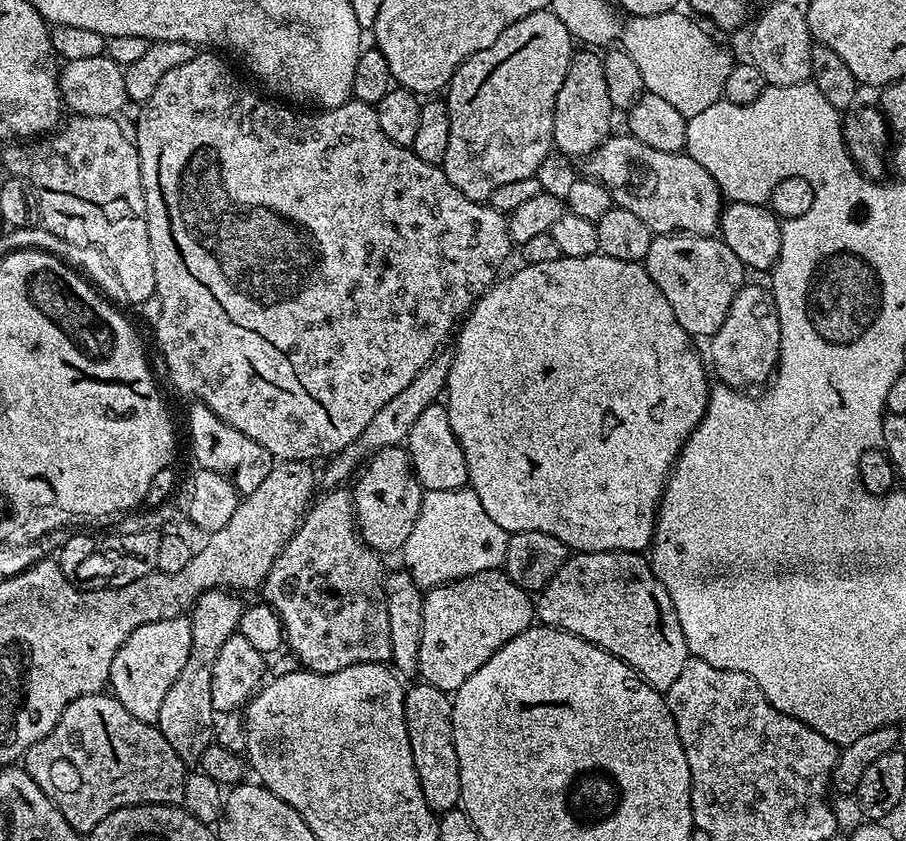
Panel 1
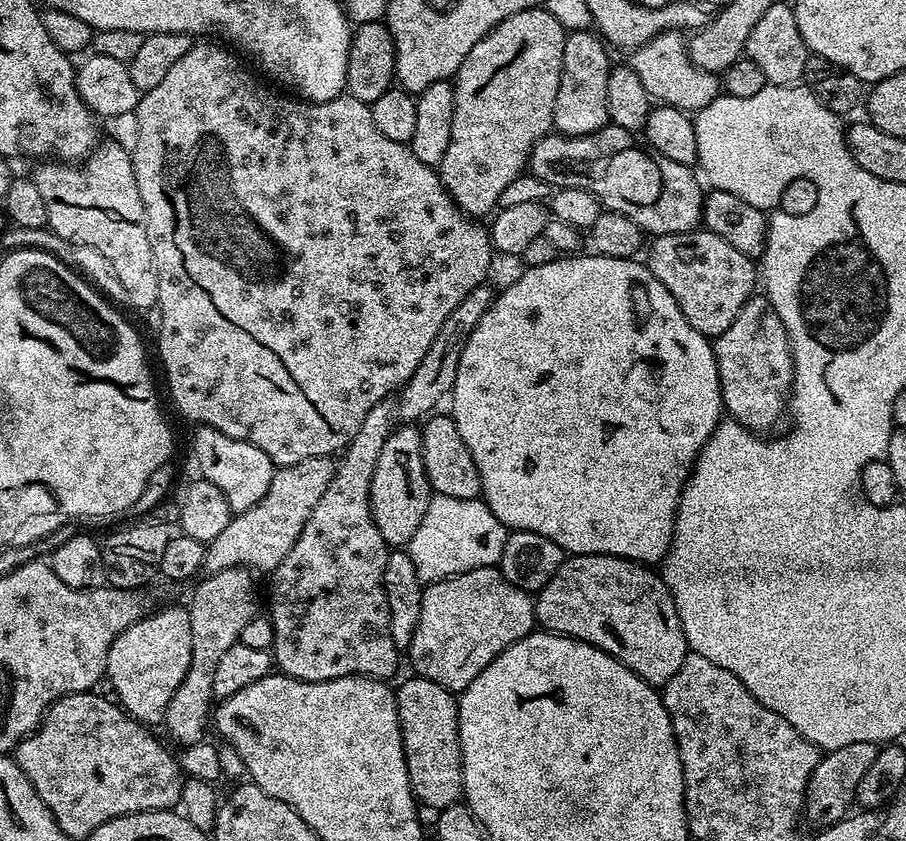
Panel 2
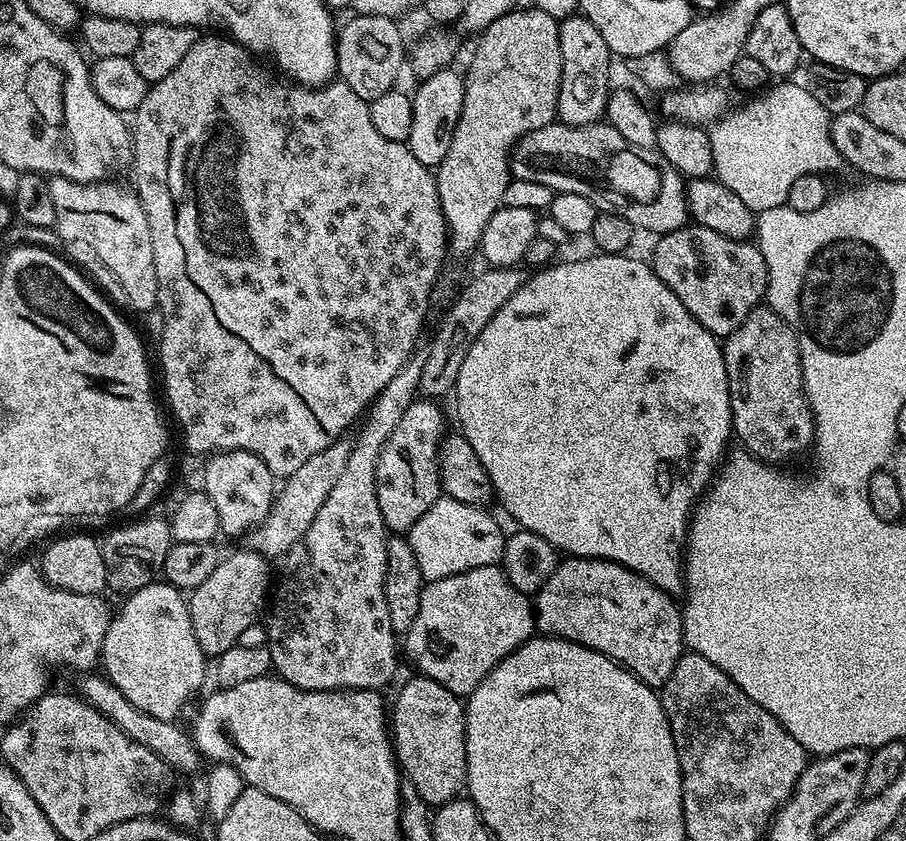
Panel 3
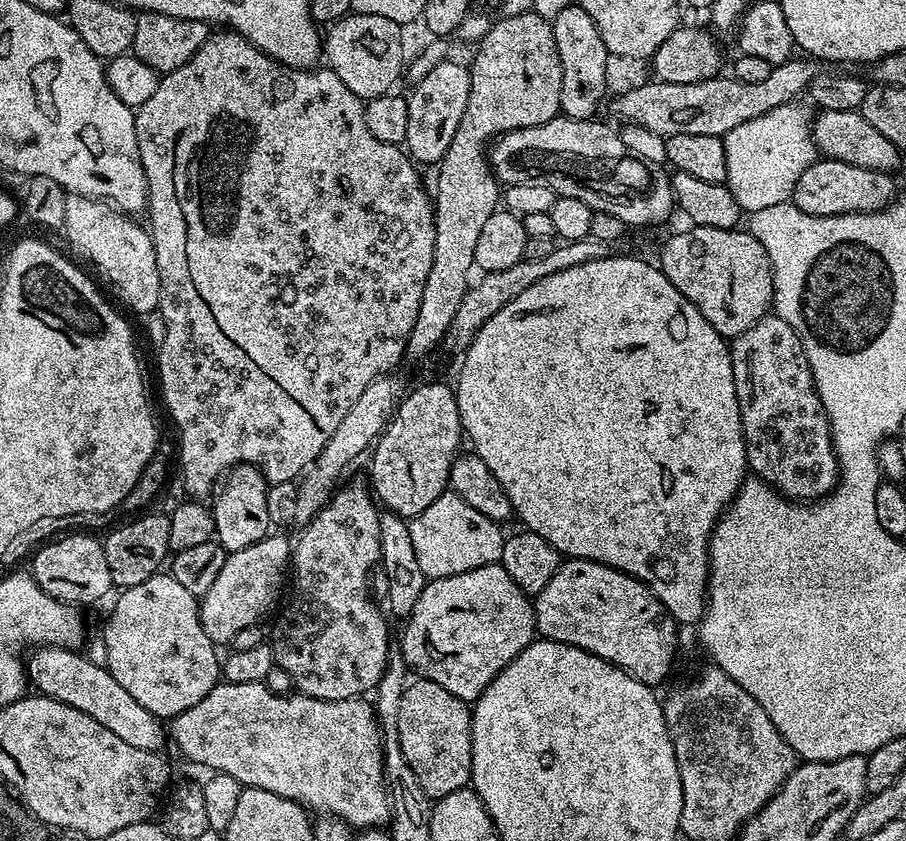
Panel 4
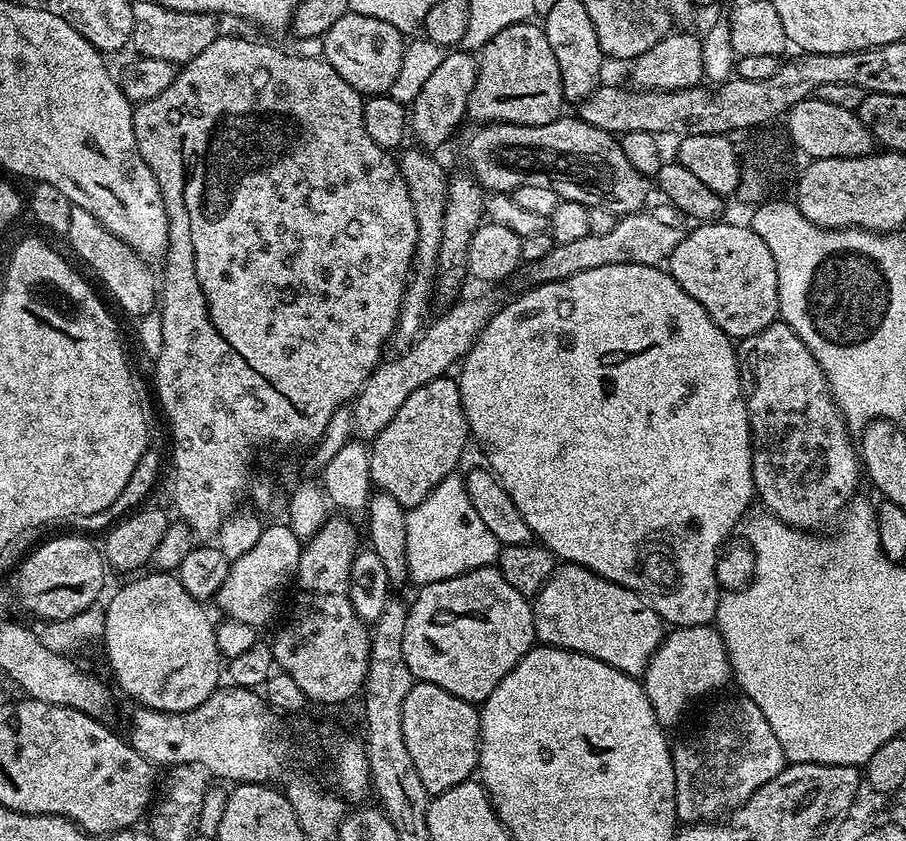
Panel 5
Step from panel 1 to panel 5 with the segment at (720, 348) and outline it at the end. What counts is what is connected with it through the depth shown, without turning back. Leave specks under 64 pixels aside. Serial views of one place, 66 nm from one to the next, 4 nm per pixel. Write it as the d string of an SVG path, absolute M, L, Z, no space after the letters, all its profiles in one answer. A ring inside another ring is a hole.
M777 322L766 326L766 330L758 330L758 334L750 334L745 340L736 344L736 357L738 358L738 370L740 371L740 381L742 382L742 390L744 391L744 401L748 407L748 421L750 422L750 430L752 431L752 486L755 495L760 500L763 507L771 516L776 516L782 522L786 522L792 528L803 528L805 530L820 530L823 524L828 524L836 515L839 517L845 511L854 497L857 495L856 487L862 480L862 463L858 457L857 445L852 442L850 429L844 423L844 415L840 412L840 407L834 402L830 386L826 382L826 374L822 370L822 366L818 366L818 362L810 354L810 350L806 346L806 342L802 342L802 338L798 338L798 334L794 334L794 330L789 324Z

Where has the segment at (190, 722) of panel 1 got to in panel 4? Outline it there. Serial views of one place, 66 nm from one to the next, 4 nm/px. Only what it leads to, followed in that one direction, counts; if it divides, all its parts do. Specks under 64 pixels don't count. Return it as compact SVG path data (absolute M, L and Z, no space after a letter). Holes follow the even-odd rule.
M271 533L244 550L229 553L218 576L199 599L199 621L213 644L229 645L239 630L255 627L275 604L291 563L292 544L286 537Z

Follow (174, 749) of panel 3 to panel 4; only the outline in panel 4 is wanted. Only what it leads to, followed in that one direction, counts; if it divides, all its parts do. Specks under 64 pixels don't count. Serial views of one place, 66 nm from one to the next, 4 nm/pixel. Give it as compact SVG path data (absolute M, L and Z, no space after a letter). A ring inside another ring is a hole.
M40 646L26 660L26 676L37 693L49 696L58 702L66 702L66 706L74 706L74 710L82 710L82 714L90 714L94 722L102 722L106 730L112 731L117 738L122 738L129 746L138 746L138 750L146 750L157 754L163 753L166 744L166 728L161 717L150 714L146 706L138 706L134 698L118 683L118 678L108 672L103 663L95 664L83 656L83 651L71 648L54 648Z

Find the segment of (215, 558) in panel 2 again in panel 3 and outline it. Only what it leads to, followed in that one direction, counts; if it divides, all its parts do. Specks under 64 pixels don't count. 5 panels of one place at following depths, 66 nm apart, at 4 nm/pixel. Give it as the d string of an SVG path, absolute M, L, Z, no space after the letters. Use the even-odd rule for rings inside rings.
M341 438L335 440L326 450L306 458L306 462L302 462L302 466L294 470L294 474L286 477L285 484L288 485L285 488L283 485L282 491L273 500L267 518L257 528L247 533L247 547L259 552L265 558L273 558L272 556L280 558L287 554L300 541L302 534L310 530L310 522L314 522L318 510L322 510L322 502L330 498L330 490L342 475L342 469L346 467L346 458L350 458L351 450L351 443Z

